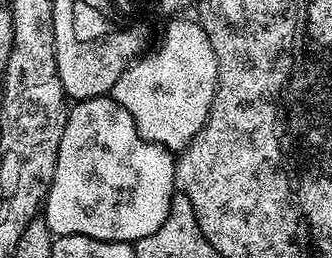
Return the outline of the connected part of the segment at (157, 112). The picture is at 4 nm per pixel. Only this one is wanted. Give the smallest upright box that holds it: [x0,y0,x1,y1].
[112,16,218,152]

